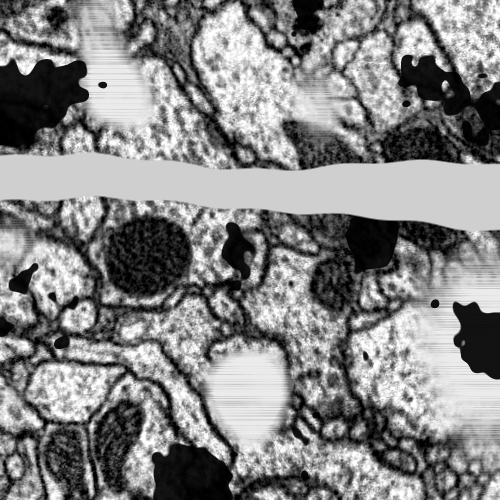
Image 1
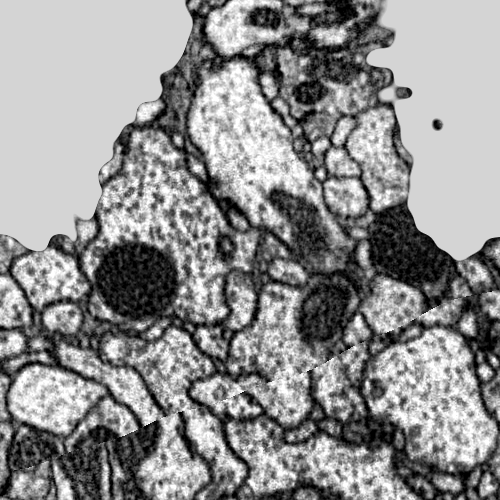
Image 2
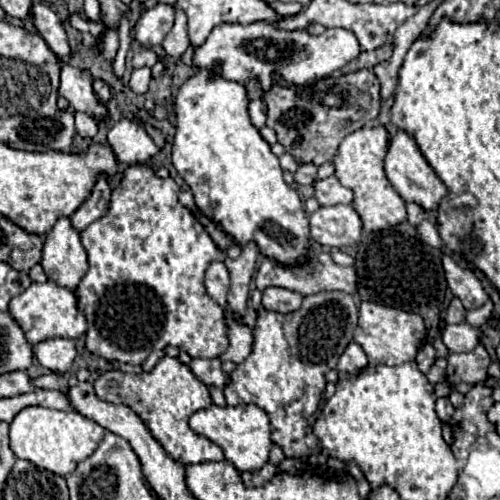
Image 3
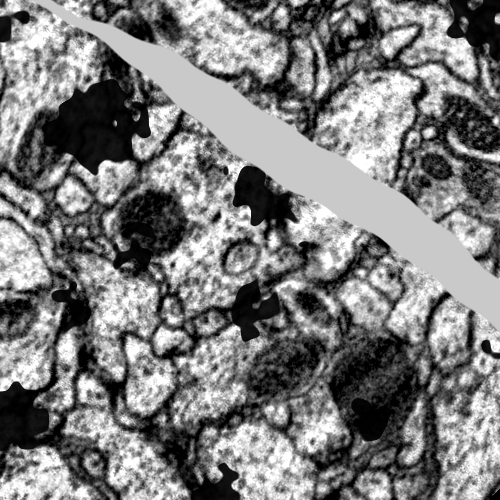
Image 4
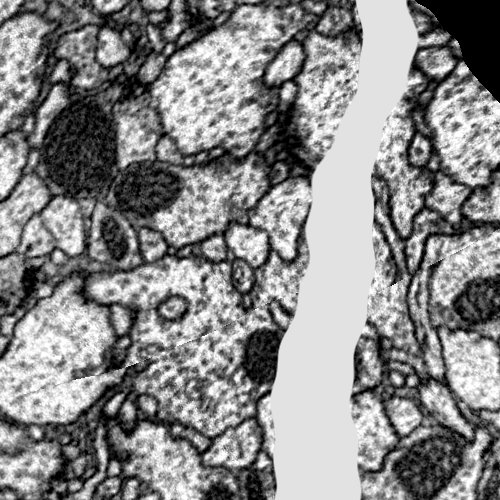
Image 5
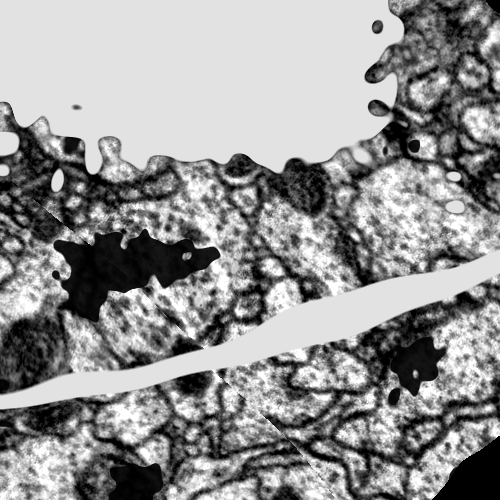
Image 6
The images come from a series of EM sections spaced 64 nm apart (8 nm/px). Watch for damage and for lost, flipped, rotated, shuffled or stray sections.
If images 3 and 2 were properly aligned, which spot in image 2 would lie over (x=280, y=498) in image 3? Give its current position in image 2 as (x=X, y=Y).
(x=319, y=457)

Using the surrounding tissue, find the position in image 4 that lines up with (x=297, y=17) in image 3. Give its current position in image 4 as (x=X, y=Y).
(x=499, y=108)

